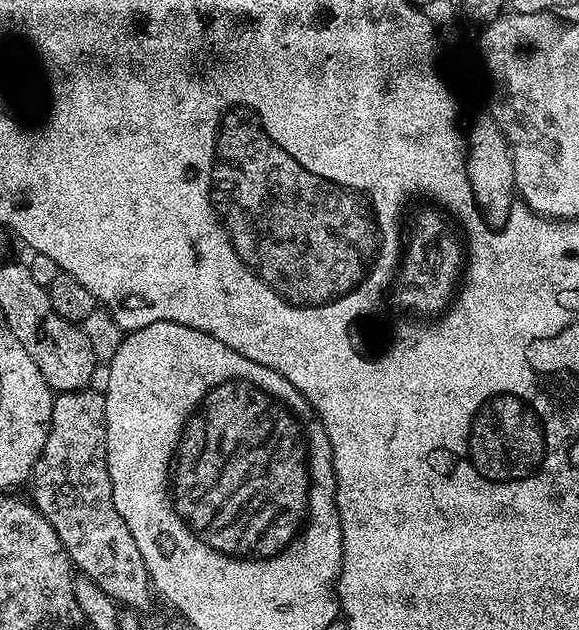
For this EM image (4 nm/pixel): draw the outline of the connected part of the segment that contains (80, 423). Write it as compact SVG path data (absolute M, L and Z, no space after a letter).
M95 388L65 390L56 393L54 400L51 431L29 479L29 487L35 493L33 500L36 509L42 512L45 520L49 520L53 532L57 532L65 552L71 557L72 567L80 575L97 584L101 592L105 592L120 607L140 612L150 604L153 587L145 560L141 560L137 540L133 540L129 524L125 524L121 512L117 512L117 504L113 502L113 484L107 467L107 421L103 394L95 391Z

